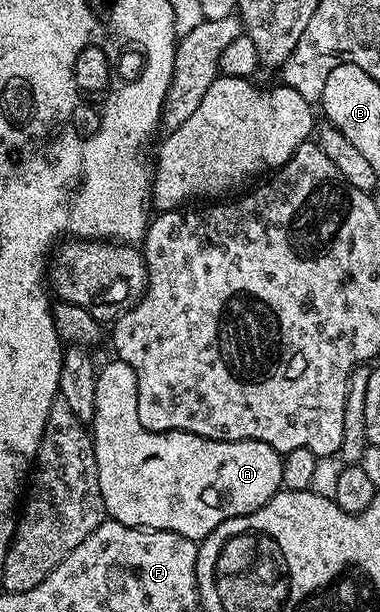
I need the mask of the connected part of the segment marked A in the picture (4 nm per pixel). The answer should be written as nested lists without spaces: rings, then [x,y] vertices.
[[[112,360],[97,371],[97,383],[95,384],[95,416],[91,423],[91,433],[93,435],[93,447],[95,448],[95,460],[99,468],[99,492],[103,492],[103,504],[105,513],[112,521],[128,526],[139,526],[142,530],[166,530],[175,532],[179,536],[187,536],[194,540],[200,540],[210,534],[219,524],[223,524],[228,518],[243,516],[263,508],[267,500],[271,500],[282,489],[283,464],[282,455],[277,453],[275,448],[271,448],[262,442],[255,440],[239,440],[238,442],[220,442],[204,438],[198,434],[188,434],[182,430],[168,430],[164,434],[154,434],[147,428],[139,424],[139,408],[137,407],[137,379],[133,377],[133,370],[128,364],[120,360]]]

